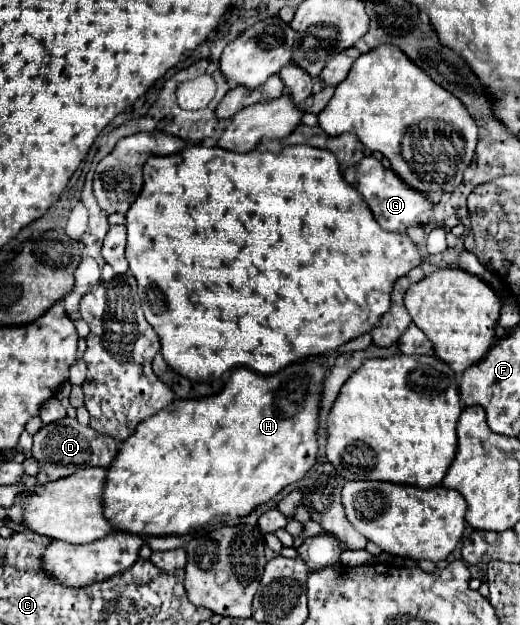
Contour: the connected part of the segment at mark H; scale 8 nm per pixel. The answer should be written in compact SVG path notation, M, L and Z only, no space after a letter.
M311 357L305 361L293 363L275 375L257 375L245 367L239 367L231 373L229 383L225 385L225 389L221 393L217 393L213 397L205 397L205 399L177 399L171 405L167 405L165 409L161 409L159 413L155 413L155 417L149 417L147 421L139 423L135 433L119 445L115 461L111 463L111 467L107 471L107 481L103 485L103 517L111 523L113 529L123 531L123 533L133 533L139 537L187 535L191 529L207 525L207 523L221 523L227 519L237 519L237 517L249 515L259 505L265 505L267 501L271 501L283 487L299 481L315 465L319 393L323 387L323 377L327 373L323 361L325 361L325 357Z

